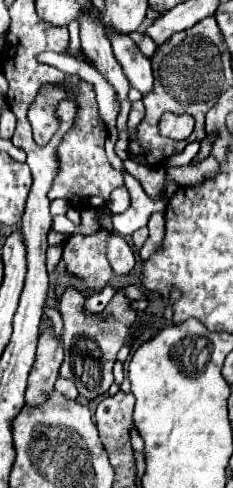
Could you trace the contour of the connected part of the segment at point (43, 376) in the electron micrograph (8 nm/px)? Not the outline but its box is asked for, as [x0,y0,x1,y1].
[25,328,63,406]

